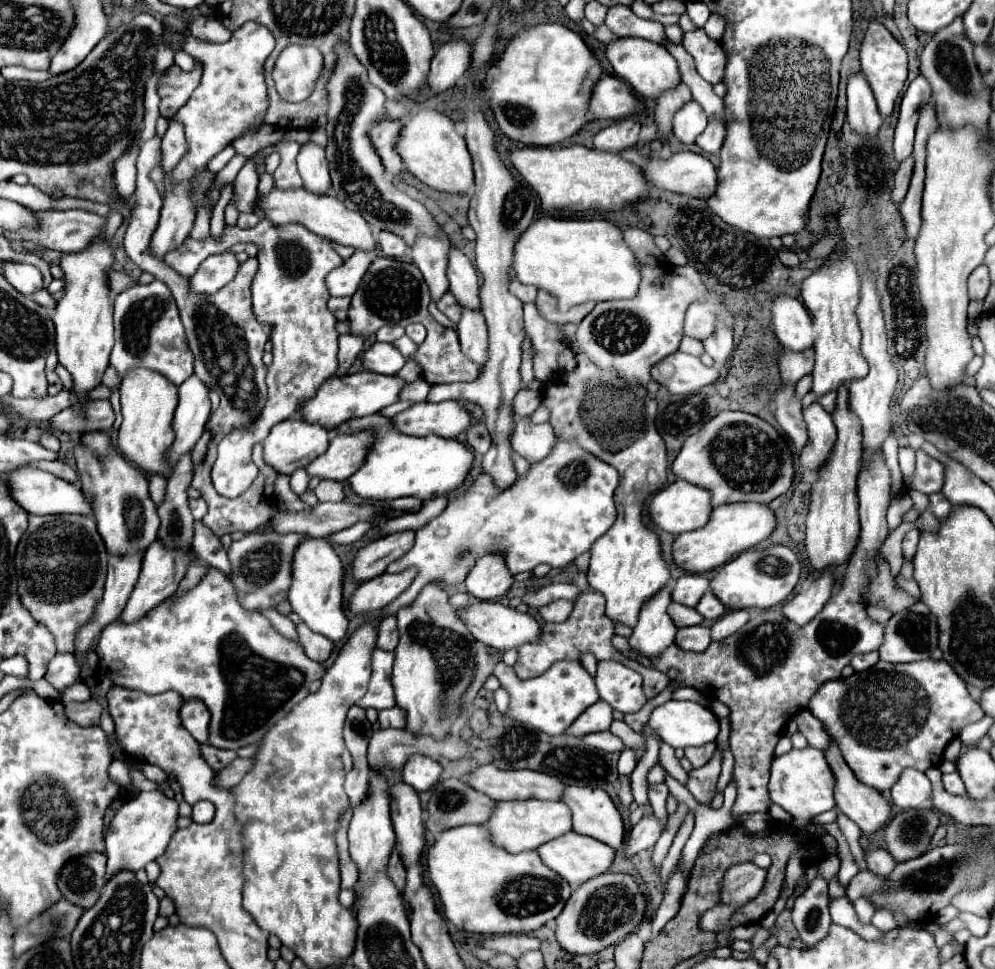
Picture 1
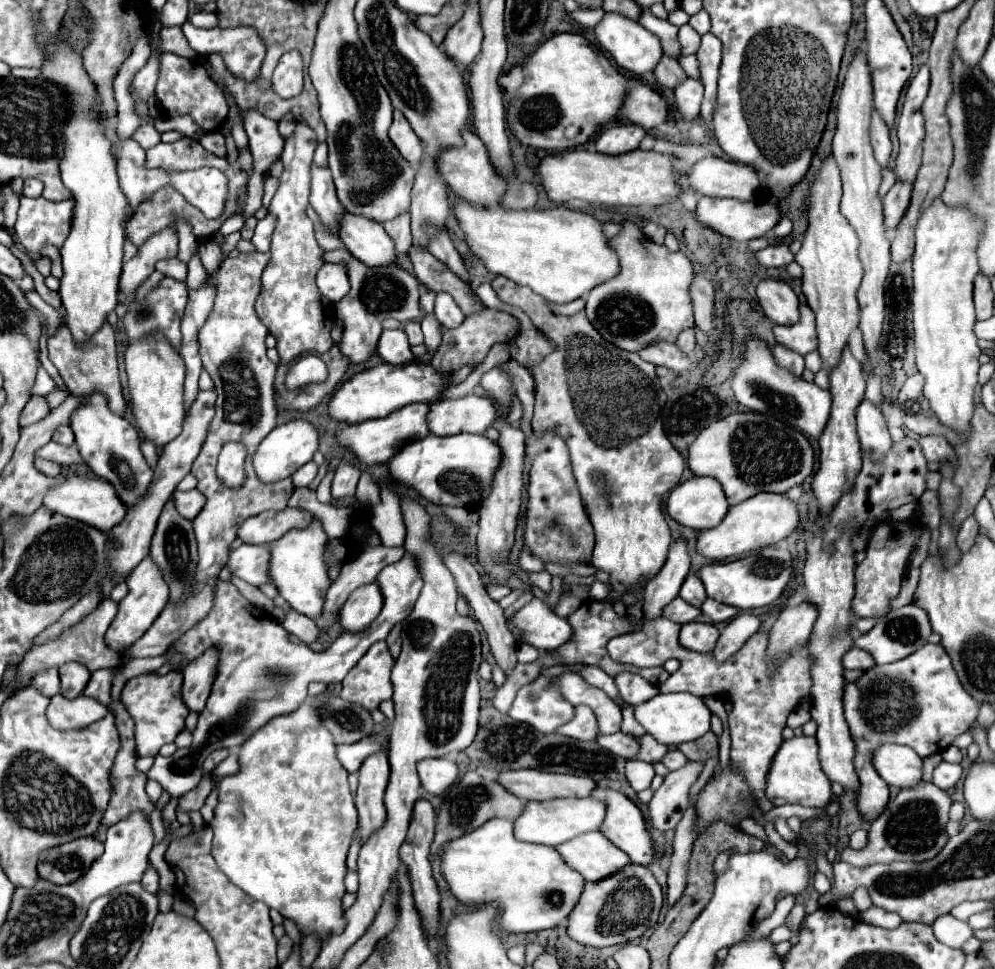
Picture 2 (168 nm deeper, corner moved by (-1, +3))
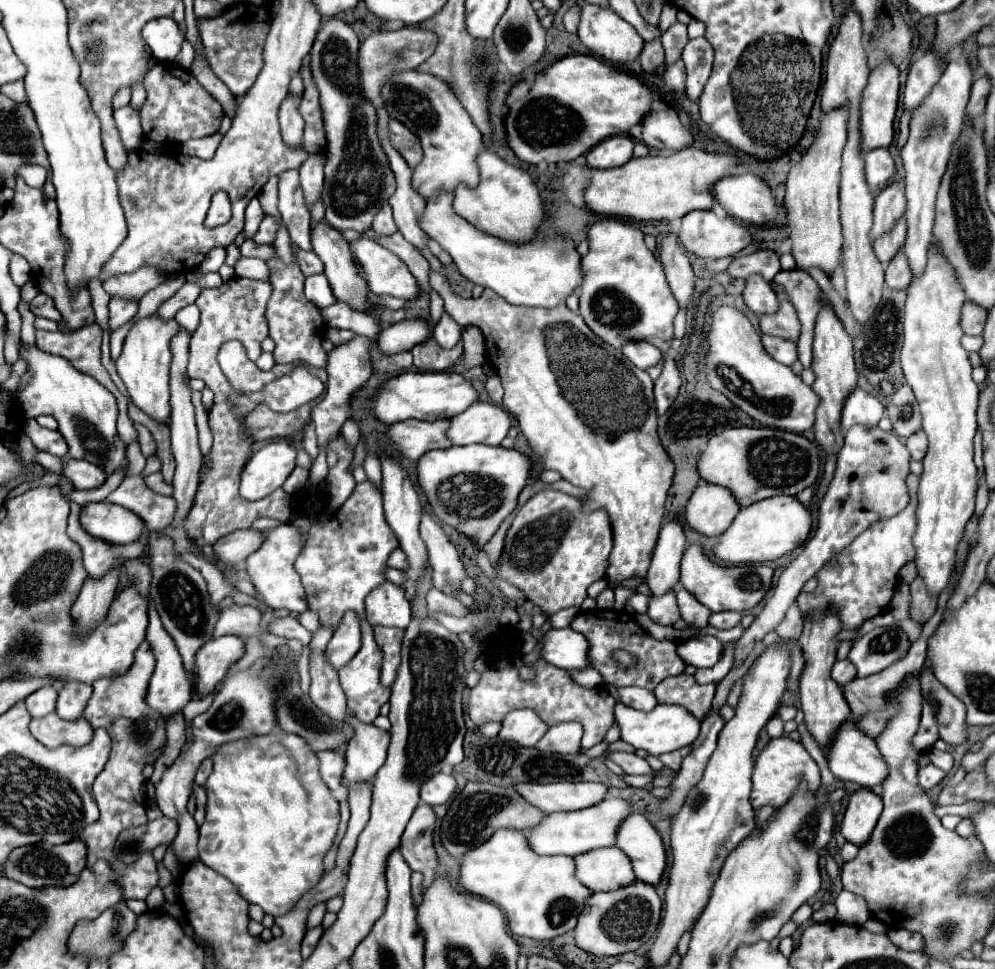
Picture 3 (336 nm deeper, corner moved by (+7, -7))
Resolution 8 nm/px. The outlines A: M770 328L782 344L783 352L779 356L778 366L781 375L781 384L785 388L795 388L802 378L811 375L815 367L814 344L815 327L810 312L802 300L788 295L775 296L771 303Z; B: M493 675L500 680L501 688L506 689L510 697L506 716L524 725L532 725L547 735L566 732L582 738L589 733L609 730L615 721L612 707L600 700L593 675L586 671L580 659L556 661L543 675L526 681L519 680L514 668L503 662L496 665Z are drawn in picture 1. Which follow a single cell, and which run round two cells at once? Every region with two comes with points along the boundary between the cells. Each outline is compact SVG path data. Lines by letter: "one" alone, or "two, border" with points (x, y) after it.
A: two, border (812, 349), (808, 348), (800, 352), (789, 349), (783, 350)
B: two, border (599, 700), (588, 706), (564, 731)

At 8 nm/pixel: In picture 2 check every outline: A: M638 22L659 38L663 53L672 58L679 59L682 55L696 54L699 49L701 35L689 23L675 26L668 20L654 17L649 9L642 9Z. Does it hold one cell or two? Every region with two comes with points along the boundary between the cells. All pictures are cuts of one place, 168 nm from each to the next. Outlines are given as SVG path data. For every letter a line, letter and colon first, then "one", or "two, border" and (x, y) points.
A: two, border (678, 27), (677, 40), (679, 51), (682, 54)

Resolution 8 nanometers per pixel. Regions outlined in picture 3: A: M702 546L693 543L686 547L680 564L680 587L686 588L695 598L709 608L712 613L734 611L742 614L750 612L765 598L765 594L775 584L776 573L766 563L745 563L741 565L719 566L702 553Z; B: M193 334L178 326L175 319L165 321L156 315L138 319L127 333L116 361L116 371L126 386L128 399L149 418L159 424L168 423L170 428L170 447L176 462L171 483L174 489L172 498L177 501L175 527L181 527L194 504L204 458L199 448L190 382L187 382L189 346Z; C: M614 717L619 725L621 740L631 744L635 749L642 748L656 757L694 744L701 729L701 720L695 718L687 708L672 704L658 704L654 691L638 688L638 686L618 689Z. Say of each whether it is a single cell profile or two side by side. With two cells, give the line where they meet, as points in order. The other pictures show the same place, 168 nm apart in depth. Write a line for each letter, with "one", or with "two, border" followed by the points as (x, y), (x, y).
A: one
B: two, border (180, 327), (169, 341), (171, 353), (169, 404), (171, 410), (168, 422)
C: two, border (617, 701), (634, 709), (646, 711), (657, 705)

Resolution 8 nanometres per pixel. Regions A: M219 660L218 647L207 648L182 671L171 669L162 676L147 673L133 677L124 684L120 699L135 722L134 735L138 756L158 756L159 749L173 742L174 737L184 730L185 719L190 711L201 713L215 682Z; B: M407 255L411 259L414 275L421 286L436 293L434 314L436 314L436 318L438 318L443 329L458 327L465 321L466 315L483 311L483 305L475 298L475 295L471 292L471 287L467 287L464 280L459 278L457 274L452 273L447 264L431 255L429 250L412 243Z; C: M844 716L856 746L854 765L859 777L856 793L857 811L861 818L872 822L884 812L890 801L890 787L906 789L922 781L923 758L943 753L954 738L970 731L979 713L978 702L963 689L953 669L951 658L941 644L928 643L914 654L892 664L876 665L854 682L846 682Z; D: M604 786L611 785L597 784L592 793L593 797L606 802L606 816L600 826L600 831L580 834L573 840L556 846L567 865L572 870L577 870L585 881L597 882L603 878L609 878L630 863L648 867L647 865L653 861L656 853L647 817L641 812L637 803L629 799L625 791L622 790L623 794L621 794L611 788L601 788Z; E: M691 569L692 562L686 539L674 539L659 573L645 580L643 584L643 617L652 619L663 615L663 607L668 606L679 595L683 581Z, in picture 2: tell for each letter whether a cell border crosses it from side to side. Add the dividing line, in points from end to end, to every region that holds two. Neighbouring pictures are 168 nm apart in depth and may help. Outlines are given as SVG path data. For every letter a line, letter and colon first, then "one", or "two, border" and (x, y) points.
A: two, border (182, 671), (181, 697), (189, 711)
B: two, border (436, 293), (440, 291), (448, 293), (466, 314)
C: two, border (922, 758), (906, 745), (887, 742), (879, 744), (870, 753), (870, 761), (889, 787)
D: two, border (600, 831), (622, 849), (631, 862)
E: one

